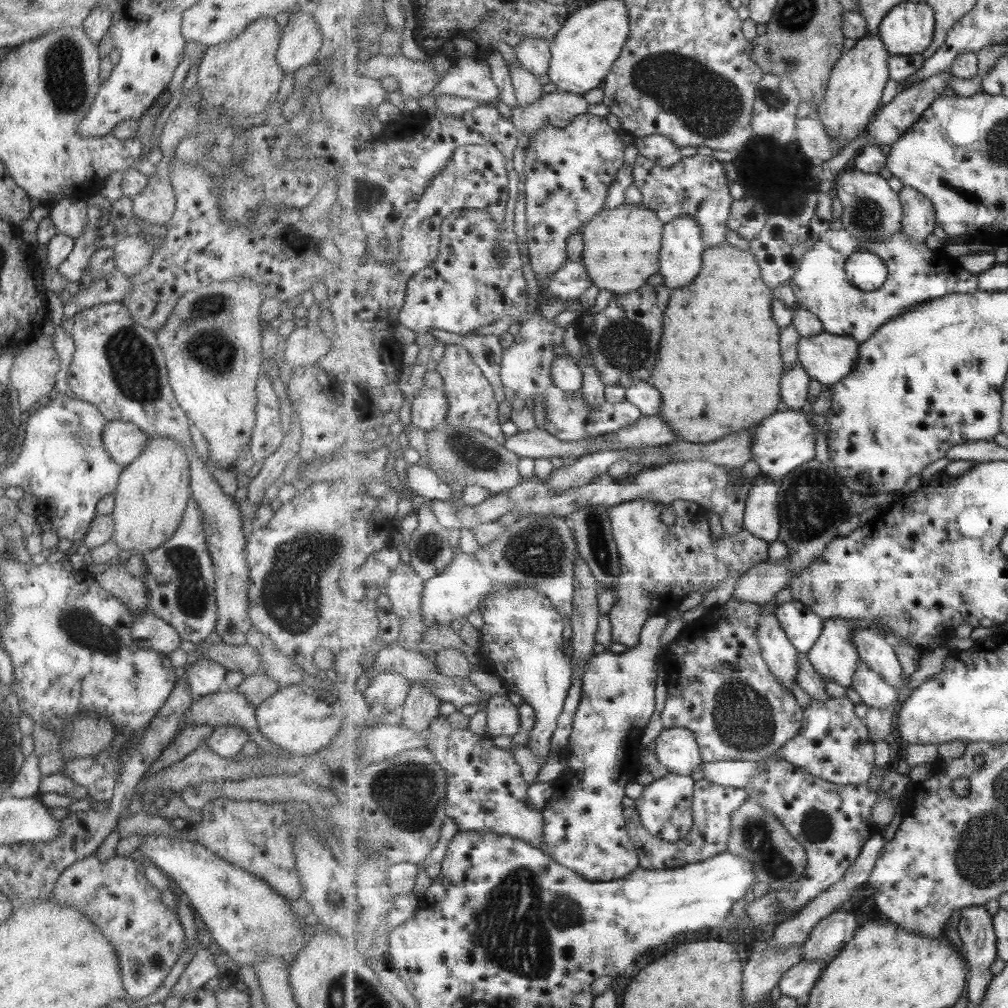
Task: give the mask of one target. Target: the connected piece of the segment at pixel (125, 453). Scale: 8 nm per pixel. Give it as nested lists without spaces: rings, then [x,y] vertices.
[[[108,420],[102,430],[102,445],[109,458],[127,466],[143,450],[148,436],[140,428],[122,420]]]

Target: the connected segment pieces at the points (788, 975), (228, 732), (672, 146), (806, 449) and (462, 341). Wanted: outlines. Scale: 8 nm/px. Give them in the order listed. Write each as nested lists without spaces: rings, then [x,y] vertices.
[[[801,961],[799,964],[792,966],[789,972],[785,972],[785,976],[779,984],[781,993],[790,996],[798,1002],[798,1007],[808,1003],[811,992],[815,988],[821,972],[827,966],[824,962],[807,962]]]
[[[221,725],[204,740],[206,747],[221,758],[233,757],[243,743],[249,740],[248,734],[240,726]]]
[[[660,134],[634,139],[632,142],[638,149],[638,153],[663,168],[674,166],[684,158],[681,154],[682,148],[670,138]]]
[[[784,408],[768,416],[754,429],[752,460],[759,463],[762,478],[781,480],[795,468],[800,468],[803,463],[815,458],[815,436],[811,424],[807,421],[806,412],[807,410],[797,412]]]
[[[433,326],[427,332],[433,334],[445,346],[452,344],[464,346],[476,360],[476,363],[481,367],[484,375],[488,377],[494,388],[503,388],[504,382],[502,381],[501,373],[505,348],[499,344],[499,335],[478,337],[473,333],[460,335]]]

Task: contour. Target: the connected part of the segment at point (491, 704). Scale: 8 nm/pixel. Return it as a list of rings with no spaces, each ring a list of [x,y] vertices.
[[[493,695],[487,704],[486,736],[515,736],[522,732],[520,707],[515,706],[507,695]]]

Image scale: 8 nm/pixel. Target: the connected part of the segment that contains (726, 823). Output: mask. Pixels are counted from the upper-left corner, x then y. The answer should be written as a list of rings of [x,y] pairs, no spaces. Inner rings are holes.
[[[702,778],[696,782],[694,791],[694,825],[685,840],[670,843],[664,838],[653,836],[640,819],[640,812],[635,806],[624,808],[624,817],[628,824],[628,833],[640,853],[640,867],[646,869],[674,869],[691,863],[700,863],[727,851],[729,837],[732,834],[732,814],[748,798],[748,790],[723,787],[716,782]]]

